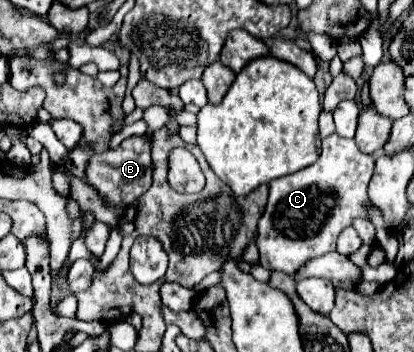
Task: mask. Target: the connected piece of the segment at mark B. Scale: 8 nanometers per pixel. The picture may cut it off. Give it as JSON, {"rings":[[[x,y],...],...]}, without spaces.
{"rings":[[[147,134],[134,135],[121,142],[117,149],[108,149],[103,154],[91,156],[85,168],[85,182],[93,186],[99,192],[99,196],[107,200],[109,206],[121,208],[137,200],[151,186],[151,174],[153,174],[153,162],[151,162],[149,138]]]}

